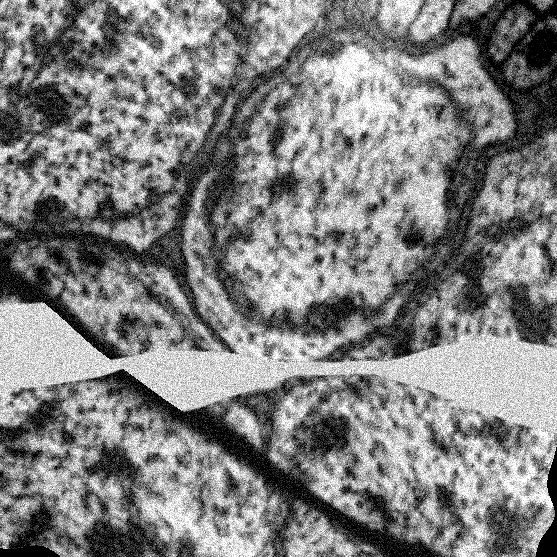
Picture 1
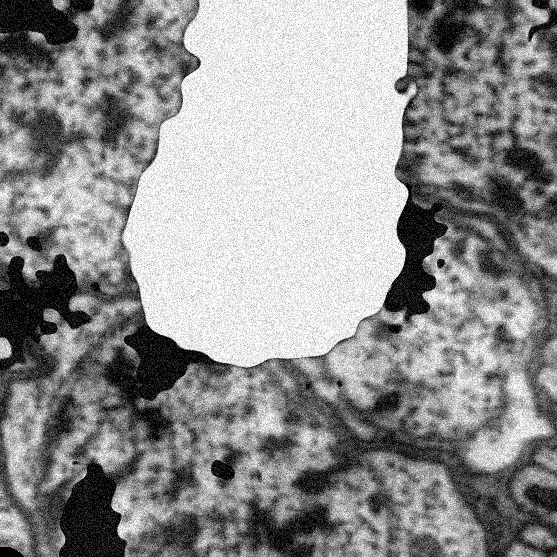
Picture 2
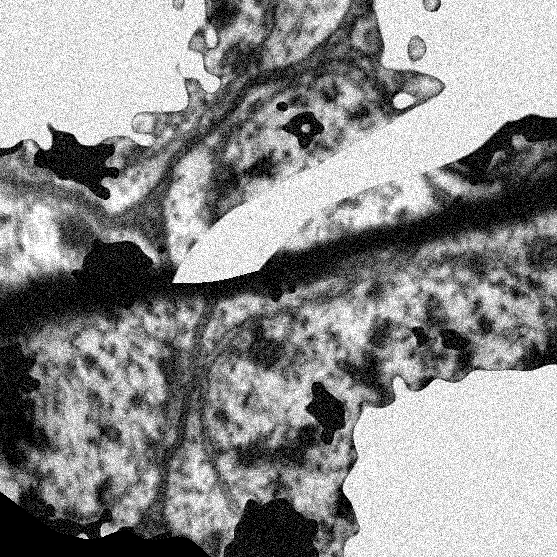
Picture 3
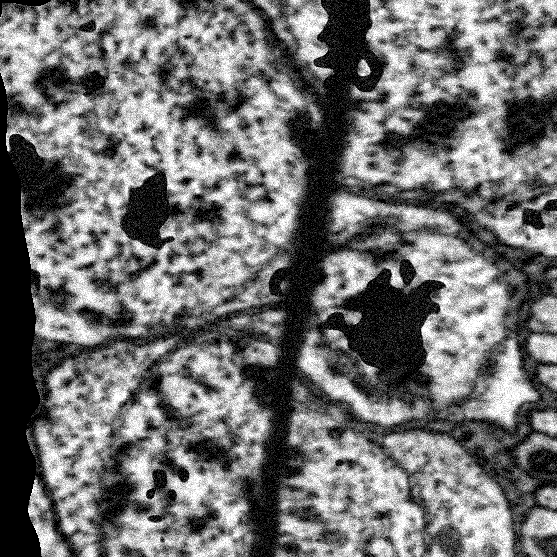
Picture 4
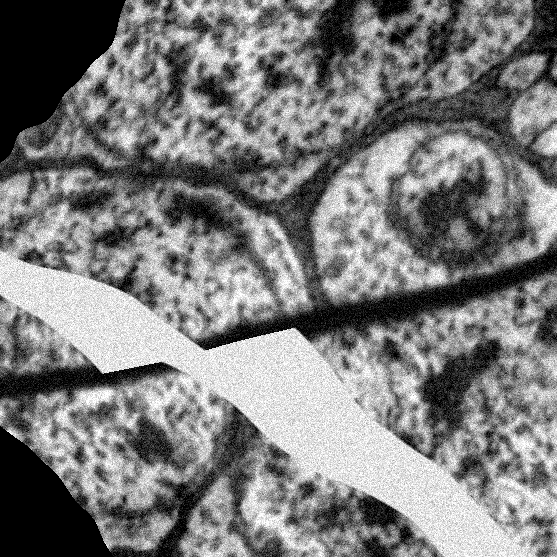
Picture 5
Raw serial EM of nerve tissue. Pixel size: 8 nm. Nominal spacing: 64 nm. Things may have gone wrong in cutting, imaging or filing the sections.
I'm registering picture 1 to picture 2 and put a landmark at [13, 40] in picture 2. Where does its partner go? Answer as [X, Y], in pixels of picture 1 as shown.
[20, 542]

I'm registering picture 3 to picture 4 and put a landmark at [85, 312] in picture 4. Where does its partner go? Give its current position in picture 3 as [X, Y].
[128, 477]

